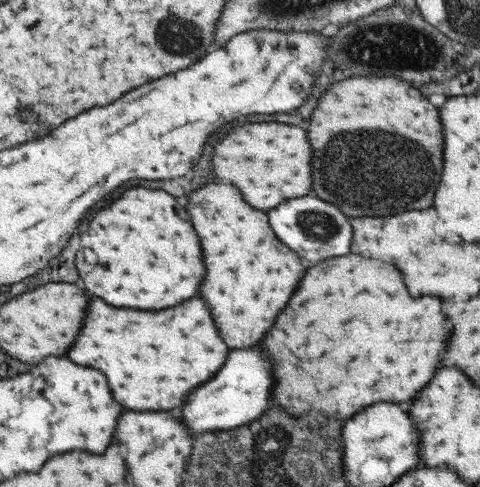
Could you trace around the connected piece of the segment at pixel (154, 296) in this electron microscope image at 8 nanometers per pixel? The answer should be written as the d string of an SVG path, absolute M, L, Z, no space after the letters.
M134 188L122 194L118 202L100 210L90 222L86 236L76 254L76 266L79 278L86 280L86 290L104 302L116 308L138 308L138 310L166 310L182 300L190 300L200 292L200 286L206 276L204 256L198 232L192 226L190 214L174 198L176 190L146 190Z

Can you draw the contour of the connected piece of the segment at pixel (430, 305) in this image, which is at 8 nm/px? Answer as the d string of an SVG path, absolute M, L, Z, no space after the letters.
M360 254L331 258L306 272L302 288L298 288L298 294L262 342L262 348L266 348L268 342L268 350L276 360L274 372L278 386L274 402L292 414L316 410L345 421L370 406L370 402L399 404L414 400L440 368L440 354L446 352L452 334L452 326L444 324L442 298L412 298L404 284L404 274L392 262L372 260Z

